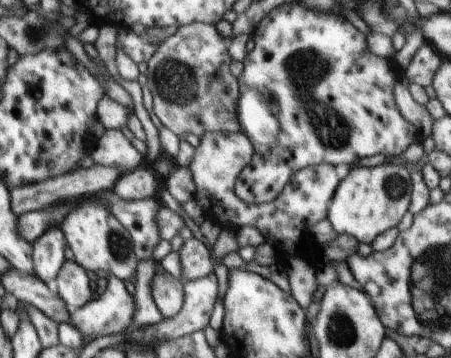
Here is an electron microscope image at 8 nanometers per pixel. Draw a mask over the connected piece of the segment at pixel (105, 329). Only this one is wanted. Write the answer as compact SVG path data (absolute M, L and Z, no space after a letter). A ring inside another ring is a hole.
M107 276L107 288L98 298L70 312L70 322L84 336L93 338L123 332L133 320L135 298L116 276Z

